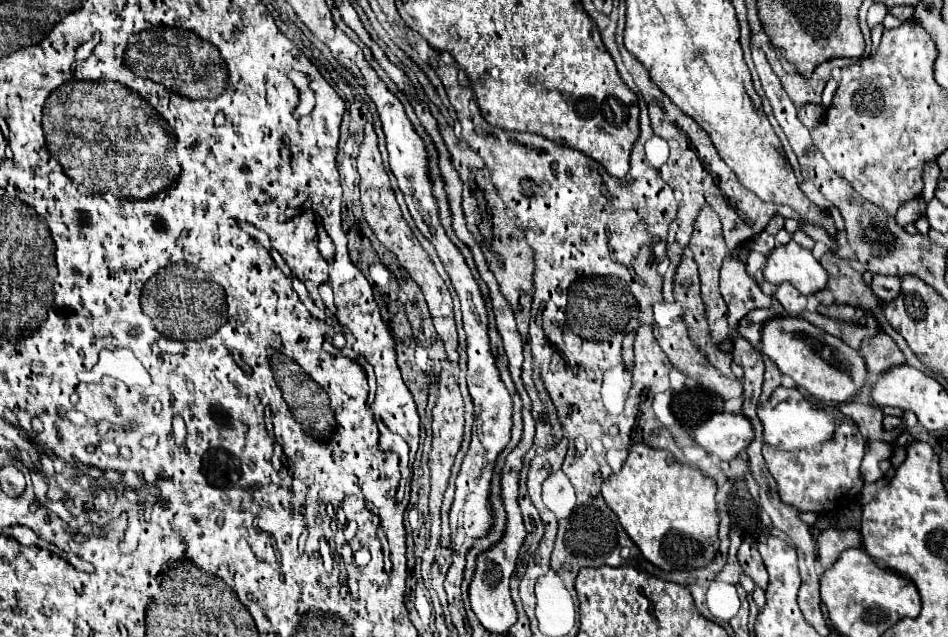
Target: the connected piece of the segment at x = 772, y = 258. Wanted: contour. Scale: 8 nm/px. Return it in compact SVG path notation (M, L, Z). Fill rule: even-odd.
M795 241L777 245L769 253L763 275L773 285L789 281L803 295L813 295L827 287L827 271L811 255L811 251L803 249Z

